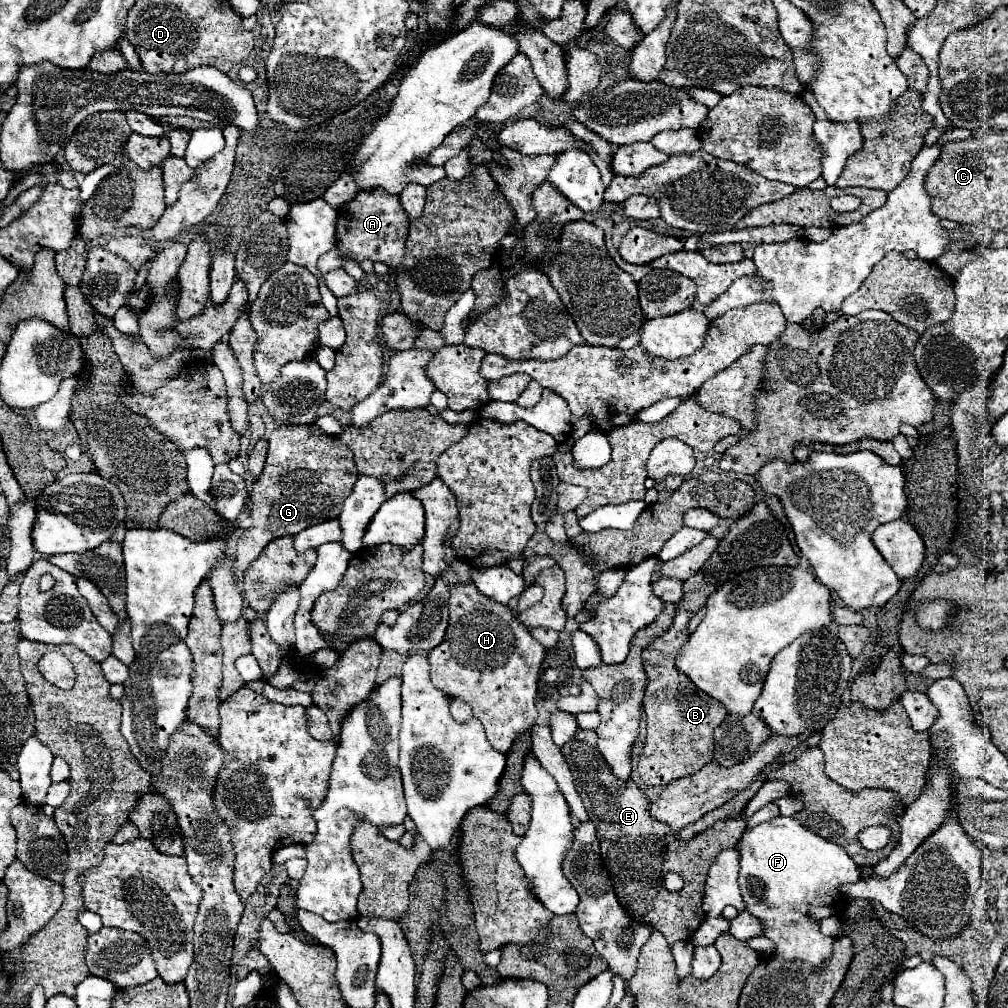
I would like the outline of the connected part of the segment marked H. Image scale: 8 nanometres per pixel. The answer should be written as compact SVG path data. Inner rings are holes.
M463 584L451 588L449 598L449 626L443 642L429 652L431 682L449 698L459 698L473 708L475 718L483 724L487 740L497 752L507 754L517 738L531 730L537 722L537 682L541 664L545 658L545 648L527 632L527 628L517 620L509 606L485 598L473 584Z

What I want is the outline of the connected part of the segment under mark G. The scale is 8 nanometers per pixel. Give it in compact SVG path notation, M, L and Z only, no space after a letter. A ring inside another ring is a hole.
M315 424L279 426L269 436L269 452L263 474L251 490L253 524L237 540L235 568L247 572L261 550L275 538L299 534L307 526L337 518L345 498L359 478L353 452L335 436L325 436Z

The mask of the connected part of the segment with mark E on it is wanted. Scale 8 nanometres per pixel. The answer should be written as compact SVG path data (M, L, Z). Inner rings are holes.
M579 730L575 738L561 748L561 752L571 766L575 788L585 804L585 810L591 814L591 822L597 828L601 856L609 870L619 902L625 906L629 916L651 922L669 944L675 940L689 940L705 918L701 902L705 894L707 872L717 860L719 852L737 846L747 822L743 818L721 820L691 840L679 840L679 834L669 824L663 824L649 814L651 802L645 792L631 778L621 782L611 772L611 766L597 748L595 732ZM667 872L683 876L685 886L679 892L669 892L665 888L663 876Z

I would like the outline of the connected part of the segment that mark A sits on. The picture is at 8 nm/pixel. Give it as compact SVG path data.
M383 188L363 190L351 202L339 208L335 244L329 252L325 252L317 260L317 268L321 274L327 274L331 270L343 268L345 260L363 262L365 258L369 258L371 262L385 262L391 268L395 268L399 266L399 260L405 254L407 232L409 232L409 216L405 214L395 194L389 194Z

